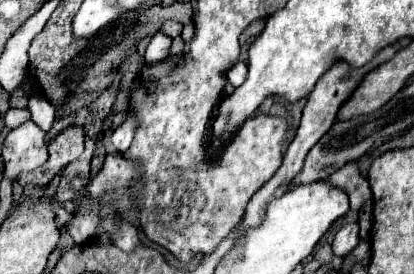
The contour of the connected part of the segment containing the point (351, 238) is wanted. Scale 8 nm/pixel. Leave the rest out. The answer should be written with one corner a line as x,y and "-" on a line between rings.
352,222
342,226
340,232
334,236
332,242
332,250
334,254
341,257
341,251
348,251
347,249
342,250
341,246
344,245
358,245
360,241
359,225
357,222

